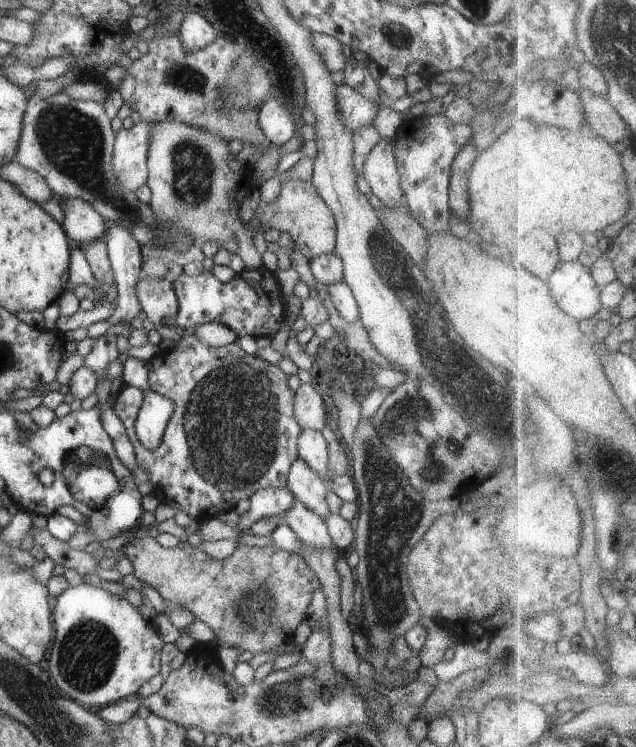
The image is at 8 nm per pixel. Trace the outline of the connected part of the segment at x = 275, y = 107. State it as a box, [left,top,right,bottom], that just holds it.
[257,95,295,145]

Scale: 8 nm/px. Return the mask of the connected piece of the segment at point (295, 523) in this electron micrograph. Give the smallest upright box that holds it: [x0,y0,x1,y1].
[284,500,337,552]

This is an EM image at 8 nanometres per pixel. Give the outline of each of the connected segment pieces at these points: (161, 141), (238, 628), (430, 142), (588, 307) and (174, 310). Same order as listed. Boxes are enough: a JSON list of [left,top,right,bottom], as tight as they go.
[[148,120,263,270],[124,537,320,653],[395,115,472,232],[550,259,604,324],[136,278,184,340]]

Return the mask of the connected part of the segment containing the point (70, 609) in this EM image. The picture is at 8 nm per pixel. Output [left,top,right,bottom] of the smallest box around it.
[48,583,164,709]

